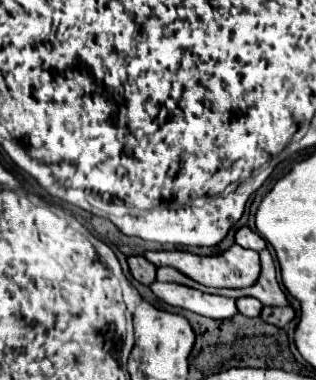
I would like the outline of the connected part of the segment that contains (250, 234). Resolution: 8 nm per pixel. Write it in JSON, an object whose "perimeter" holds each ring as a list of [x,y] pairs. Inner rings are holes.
{"perimeter":[[[243,226],[243,228],[237,230],[237,234],[235,234],[235,242],[237,242],[239,246],[243,246],[243,248],[251,248],[251,250],[255,250],[255,252],[261,252],[261,250],[265,248],[265,240],[263,240],[257,232],[249,230],[247,226]]]}

